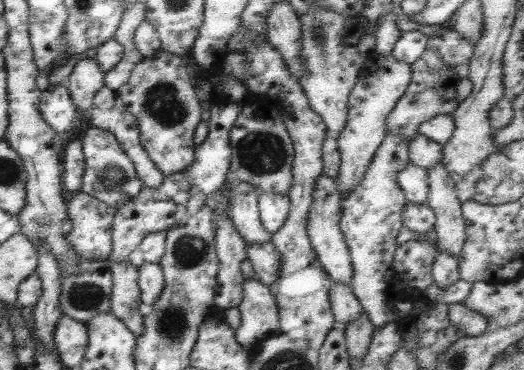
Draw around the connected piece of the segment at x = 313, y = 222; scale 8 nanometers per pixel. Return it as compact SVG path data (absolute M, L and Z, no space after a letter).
M321 174L315 183L313 199L307 215L307 234L310 238L312 249L317 254L317 260L321 263L323 271L326 271L333 283L351 284L353 268L350 259L349 247L344 239L344 234L339 226L341 220L341 198L337 182L331 177Z

